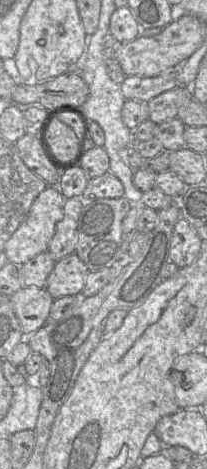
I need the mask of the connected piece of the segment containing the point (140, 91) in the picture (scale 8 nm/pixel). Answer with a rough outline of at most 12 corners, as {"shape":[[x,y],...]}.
{"shape":[[176,70],[154,77],[128,76],[126,100],[148,102],[179,86]]}

